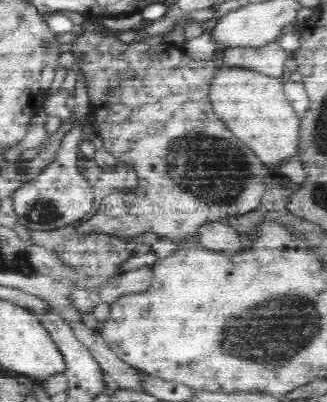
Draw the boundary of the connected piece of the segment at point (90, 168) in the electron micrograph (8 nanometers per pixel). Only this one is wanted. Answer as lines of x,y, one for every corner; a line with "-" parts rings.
85,160
85,169
85,178
92,187
93,200
96,202
101,202
112,192
132,193
139,183
135,170
126,163
118,162
118,168
107,171
94,160

